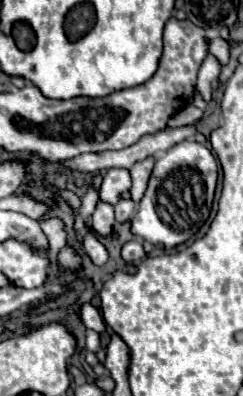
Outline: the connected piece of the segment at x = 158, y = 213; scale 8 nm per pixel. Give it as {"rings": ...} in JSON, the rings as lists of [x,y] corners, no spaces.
{"rings":[[[182,141],[156,157],[148,189],[136,217],[130,221],[134,235],[172,249],[188,241],[208,219],[218,181],[218,163],[208,147],[198,141]]]}

